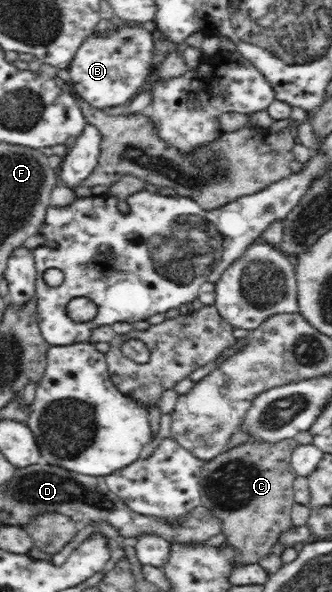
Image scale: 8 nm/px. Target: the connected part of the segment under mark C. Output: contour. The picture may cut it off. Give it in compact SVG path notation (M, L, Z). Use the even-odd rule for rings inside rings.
M293 438L279 439L277 442L268 441L255 441L255 442L245 442L237 445L236 447L231 447L229 450L225 451L220 456L213 458L211 461L207 461L204 464L204 469L201 471L201 492L200 492L200 504L206 509L209 509L217 518L221 521L221 534L226 536L227 543L223 543L223 546L231 546L233 550L239 551L239 559L241 559L241 564L255 564L258 563L263 557L267 556L272 552L272 546L277 543L277 536L287 530L291 526L291 508L295 504L295 497L293 496L293 478L295 478L295 470L290 466L292 452L296 449L297 441Z

